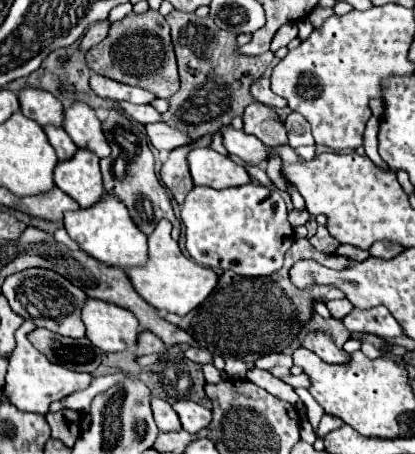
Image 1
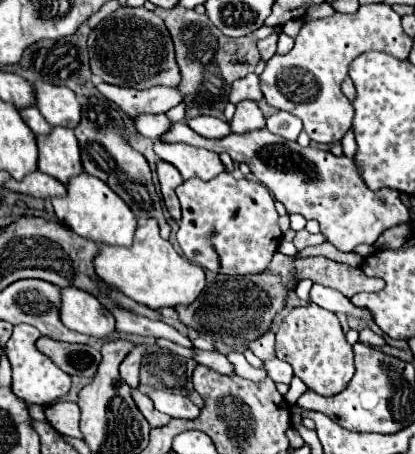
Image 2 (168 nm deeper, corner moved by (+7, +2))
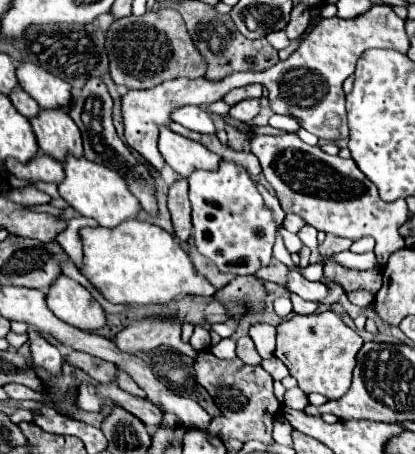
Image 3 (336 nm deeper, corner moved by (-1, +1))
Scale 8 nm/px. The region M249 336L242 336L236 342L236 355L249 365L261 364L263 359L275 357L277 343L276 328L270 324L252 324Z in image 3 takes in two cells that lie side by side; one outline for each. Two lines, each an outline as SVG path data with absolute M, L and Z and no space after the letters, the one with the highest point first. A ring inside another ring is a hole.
M266 323L252 324L250 330L248 330L248 335L252 338L256 350L262 359L275 357L277 332L274 326Z
M250 335L242 336L242 338L236 342L236 355L249 365L261 364L263 360L260 354L258 354Z

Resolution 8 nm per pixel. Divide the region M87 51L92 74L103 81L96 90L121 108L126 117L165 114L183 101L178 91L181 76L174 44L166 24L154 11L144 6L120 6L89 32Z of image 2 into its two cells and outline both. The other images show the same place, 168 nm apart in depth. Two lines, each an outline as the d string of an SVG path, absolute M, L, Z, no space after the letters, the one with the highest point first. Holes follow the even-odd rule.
M120 6L105 17L89 32L87 51L92 74L103 82L139 90L154 86L178 88L180 84L174 44L166 24L144 6Z
M106 82L95 87L101 96L114 102L130 119L139 114L165 114L183 101L183 96L175 87L154 86L139 90Z

